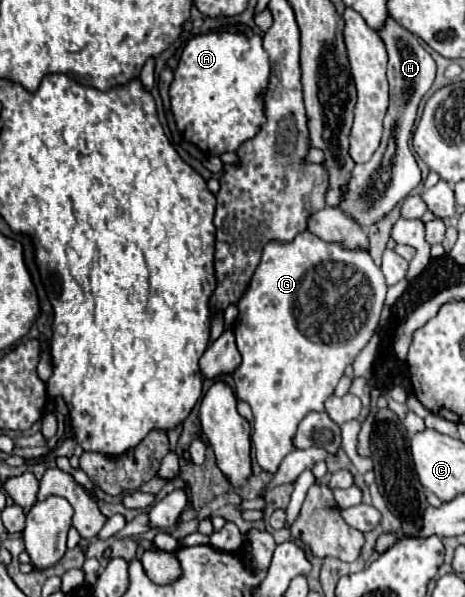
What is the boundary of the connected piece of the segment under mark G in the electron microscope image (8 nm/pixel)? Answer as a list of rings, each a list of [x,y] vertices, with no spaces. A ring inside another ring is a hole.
[[[300,232],[290,242],[270,240],[264,246],[250,288],[238,302],[240,314],[234,322],[236,344],[242,354],[242,362],[234,372],[236,396],[252,408],[252,444],[256,450],[256,462],[262,470],[276,474],[284,456],[296,450],[294,434],[300,420],[308,412],[324,410],[324,402],[334,394],[346,366],[354,362],[378,328],[384,298],[386,282],[368,250],[346,250],[342,244],[324,242],[312,232]],[[324,296],[332,300],[332,308],[324,306]]]

